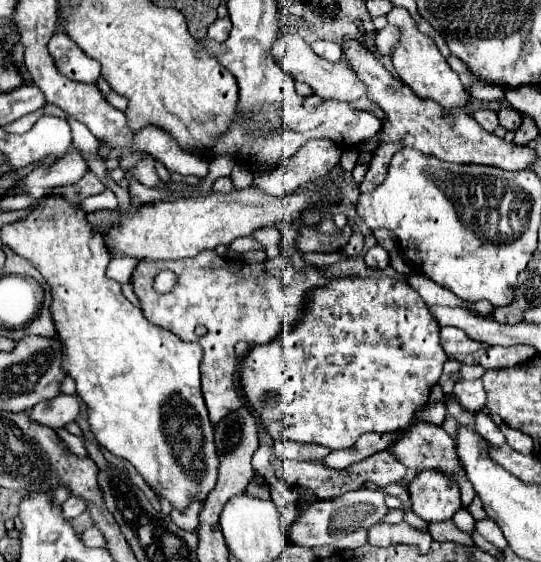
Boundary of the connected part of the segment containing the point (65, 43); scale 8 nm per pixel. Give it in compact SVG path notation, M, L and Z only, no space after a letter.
M53 34L47 48L63 76L83 84L97 84L101 76L99 62L89 58L67 34Z

